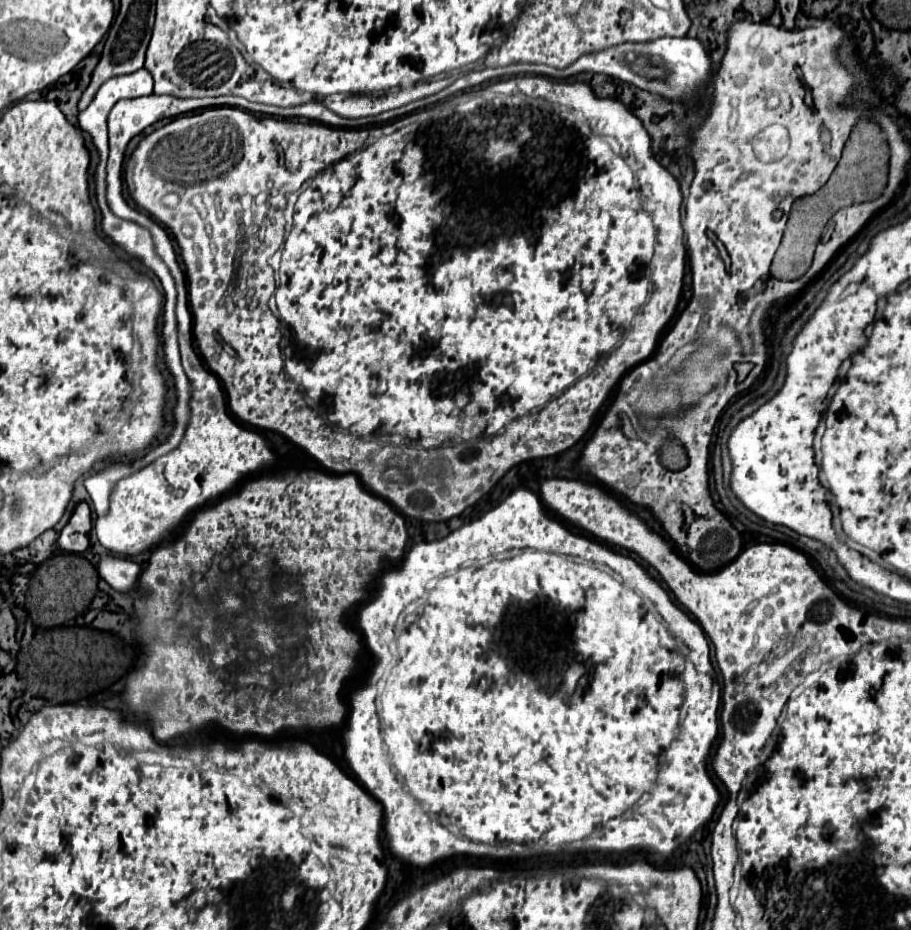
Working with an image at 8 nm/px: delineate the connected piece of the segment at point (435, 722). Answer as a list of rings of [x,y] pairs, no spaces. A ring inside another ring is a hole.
[[[516,487],[498,507],[462,525],[446,537],[412,545],[406,559],[402,557],[400,563],[390,565],[378,579],[378,591],[374,585],[370,599],[358,607],[358,629],[362,633],[362,645],[366,647],[366,653],[370,653],[372,662],[366,674],[362,675],[364,687],[360,687],[362,677],[358,677],[356,687],[352,687],[348,693],[350,712],[346,715],[347,720],[344,719],[346,729],[342,727],[344,757],[350,769],[364,785],[364,789],[386,809],[384,833],[388,837],[390,851],[398,859],[416,867],[430,867],[454,855],[466,854],[507,858],[576,851],[638,853],[648,849],[662,857],[672,857],[680,845],[688,843],[692,835],[712,819],[714,809],[722,799],[716,783],[708,773],[708,755],[720,733],[720,685],[716,681],[716,673],[710,661],[710,645],[702,627],[688,613],[682,615],[682,611],[684,609],[670,597],[668,589],[658,579],[654,579],[644,565],[640,565],[624,551],[616,551],[606,543],[574,533],[562,519],[550,515],[536,491],[526,487]],[[528,519],[538,519],[538,525],[528,523]],[[630,585],[634,585],[642,597]],[[684,691],[686,703],[682,703]]]

